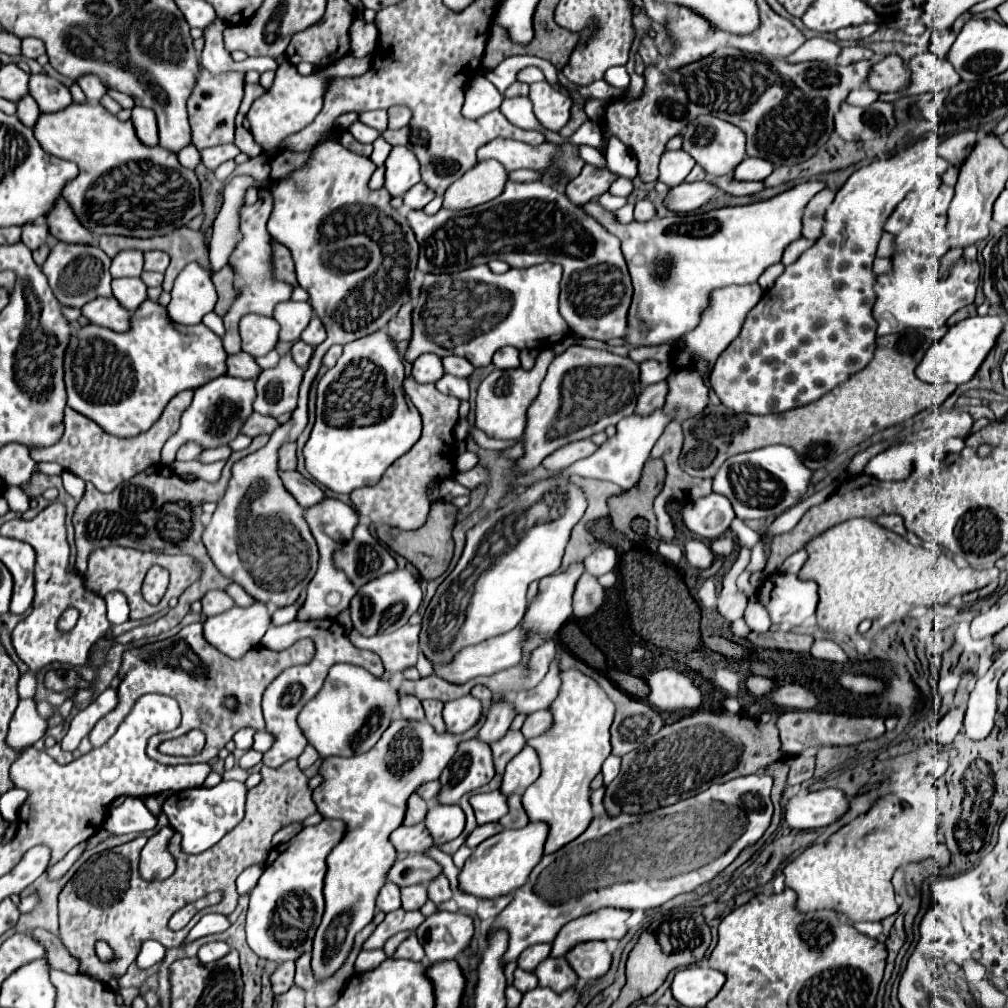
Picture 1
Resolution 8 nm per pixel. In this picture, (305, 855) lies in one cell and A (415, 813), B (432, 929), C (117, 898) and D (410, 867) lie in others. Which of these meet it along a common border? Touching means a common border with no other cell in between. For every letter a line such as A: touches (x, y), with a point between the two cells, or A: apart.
A: apart
B: apart
C: touches (267, 855)
D: apart

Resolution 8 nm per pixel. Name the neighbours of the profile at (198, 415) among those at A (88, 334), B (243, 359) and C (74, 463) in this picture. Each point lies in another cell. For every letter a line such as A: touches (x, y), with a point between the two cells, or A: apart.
A: touches (209, 380)
B: touches (240, 377)
C: touches (179, 426)

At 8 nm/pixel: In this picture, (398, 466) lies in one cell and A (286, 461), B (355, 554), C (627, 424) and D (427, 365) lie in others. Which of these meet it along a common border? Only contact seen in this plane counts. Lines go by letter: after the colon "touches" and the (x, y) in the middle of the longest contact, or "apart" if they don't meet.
A: apart
B: touches (366, 521)
C: apart
D: touches (420, 382)

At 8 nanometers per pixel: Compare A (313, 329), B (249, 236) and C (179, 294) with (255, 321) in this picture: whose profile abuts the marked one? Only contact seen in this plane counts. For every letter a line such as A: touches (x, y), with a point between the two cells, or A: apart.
A: apart
B: touches (245, 315)
C: apart

